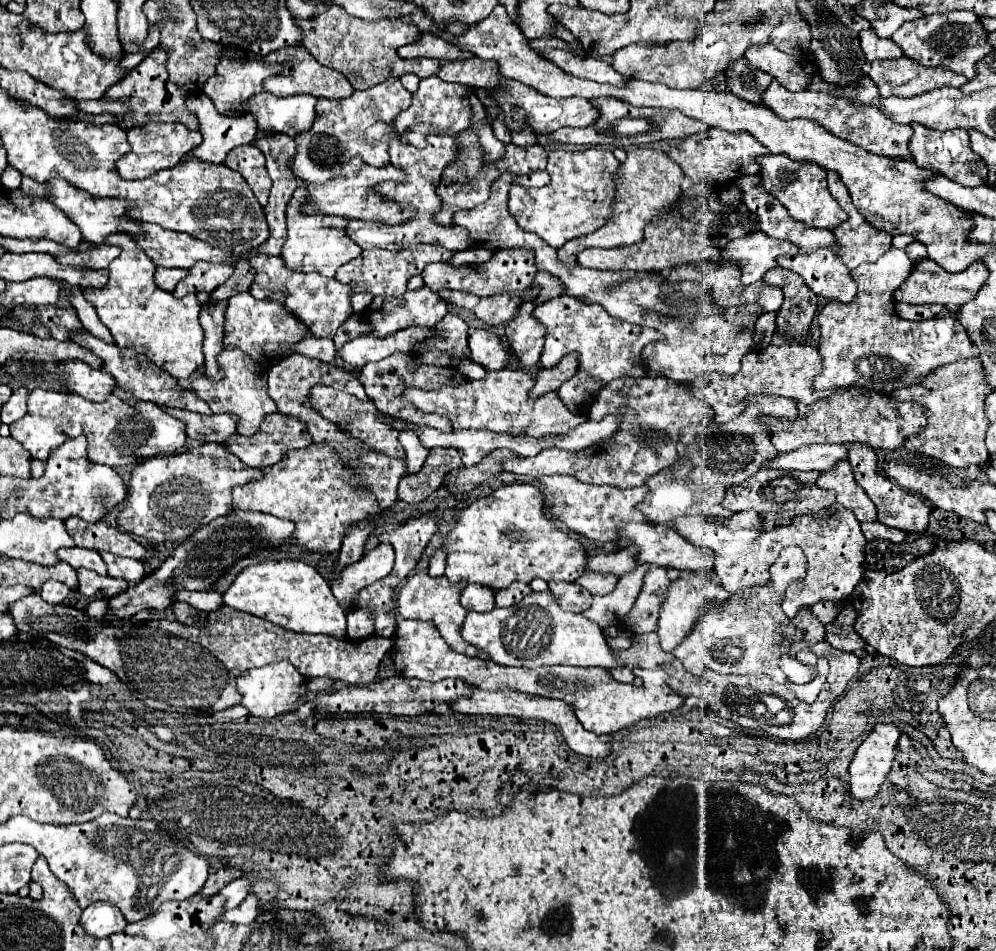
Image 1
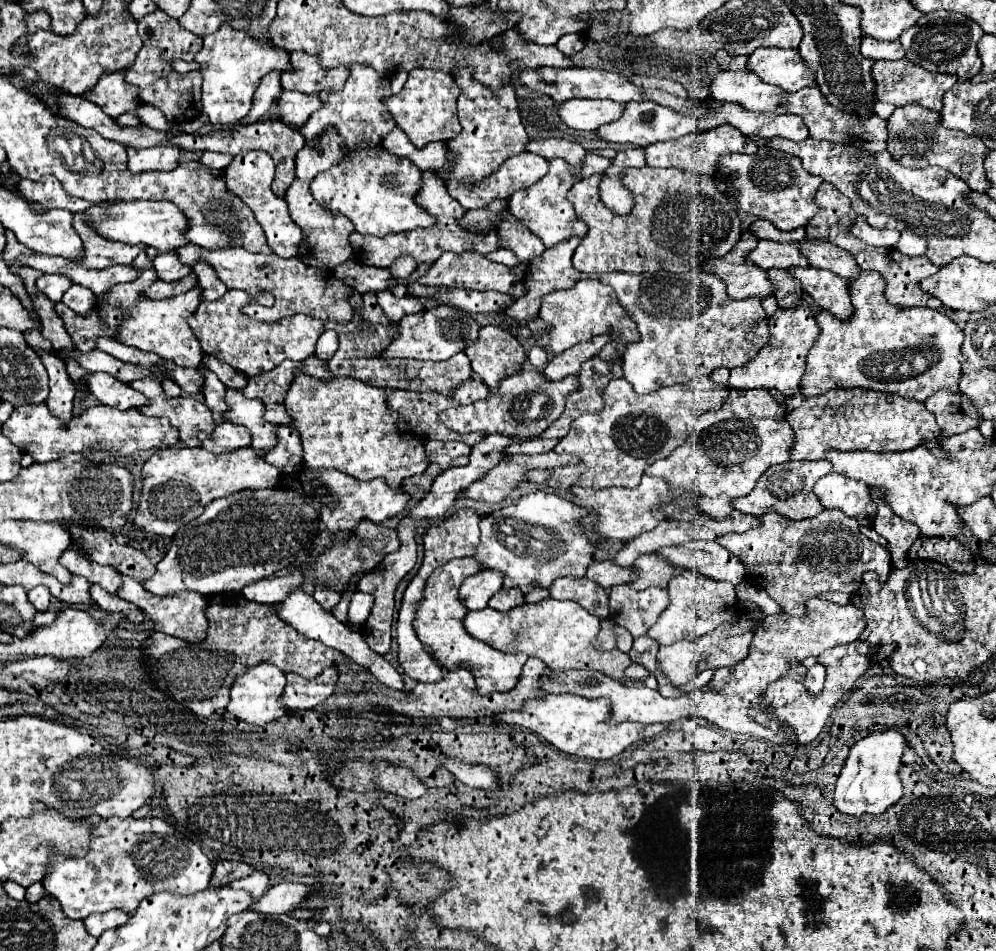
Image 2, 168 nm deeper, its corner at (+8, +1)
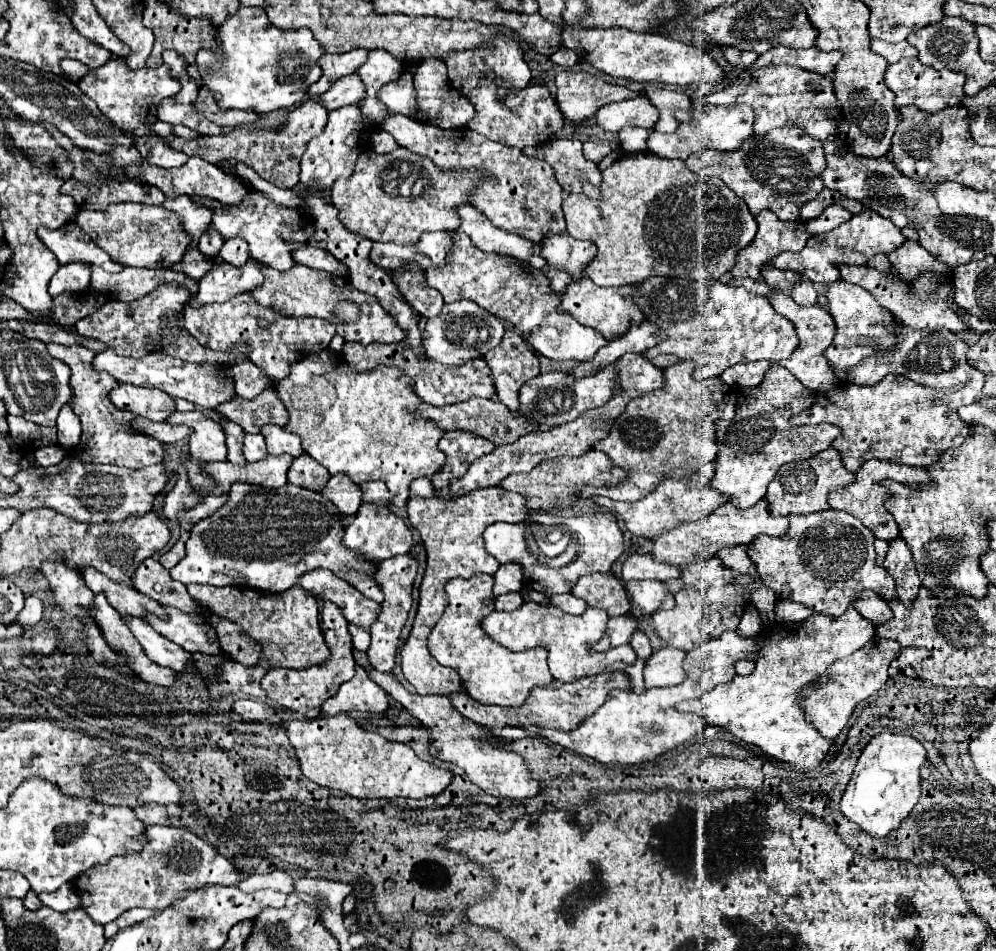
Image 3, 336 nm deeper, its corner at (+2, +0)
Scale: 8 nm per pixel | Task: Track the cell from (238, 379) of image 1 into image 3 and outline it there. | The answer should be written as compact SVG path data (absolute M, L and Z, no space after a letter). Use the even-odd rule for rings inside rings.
M262 426L262 436L266 438L266 446L268 446L268 454L290 454L290 456L300 456L302 454L302 446L300 446L300 438L292 432L286 432L280 426Z

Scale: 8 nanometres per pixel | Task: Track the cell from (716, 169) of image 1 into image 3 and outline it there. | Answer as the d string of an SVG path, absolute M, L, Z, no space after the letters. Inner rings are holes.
M692 100L692 104L698 104L698 112L690 124L678 126L672 134L652 132L648 136L648 150L660 158L666 160L686 160L690 154L702 150L702 148L714 148L714 150L738 150L742 142L746 142L752 134L754 124L754 112L750 106L702 106L700 100Z

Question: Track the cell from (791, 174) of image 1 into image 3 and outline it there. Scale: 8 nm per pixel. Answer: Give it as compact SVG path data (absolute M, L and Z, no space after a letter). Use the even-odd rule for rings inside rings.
M800 128L772 130L766 136L752 134L744 142L742 152L718 152L718 150L700 150L692 154L686 164L700 176L718 176L730 190L736 192L748 206L748 210L758 216L762 210L772 210L784 222L796 222L798 210L802 204L810 202L824 188L820 172L826 166L822 142L810 138Z

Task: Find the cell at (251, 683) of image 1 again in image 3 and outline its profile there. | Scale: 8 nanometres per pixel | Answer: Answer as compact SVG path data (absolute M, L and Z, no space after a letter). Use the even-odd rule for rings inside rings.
M236 700L232 706L232 712L238 714L242 720L252 720L252 722L260 722L276 716L276 710L264 704L262 700Z

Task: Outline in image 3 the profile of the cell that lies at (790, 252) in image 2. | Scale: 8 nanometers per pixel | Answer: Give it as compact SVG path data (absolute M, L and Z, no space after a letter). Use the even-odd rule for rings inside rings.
M864 210L852 216L848 222L836 226L834 230L812 236L810 242L806 242L806 246L800 252L786 252L786 254L774 256L770 264L778 270L794 270L816 284L826 284L826 282L834 282L840 278L838 268L836 268L838 264L866 264L866 260L872 258L874 254L878 252L890 254L904 242L906 238L900 232L900 228L896 228L890 220L882 218L880 214L872 210Z

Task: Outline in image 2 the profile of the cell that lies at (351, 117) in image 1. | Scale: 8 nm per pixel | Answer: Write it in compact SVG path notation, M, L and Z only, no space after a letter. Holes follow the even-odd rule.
M352 65L350 77L346 79L346 85L342 91L336 91L336 93L322 91L320 93L322 109L318 109L308 119L308 123L304 123L302 135L310 143L326 127L336 127L338 133L344 137L348 151L380 145L382 137L386 137L396 127L392 113L384 105L384 97L388 97L388 95L390 95L390 77L386 73L378 73L370 65Z

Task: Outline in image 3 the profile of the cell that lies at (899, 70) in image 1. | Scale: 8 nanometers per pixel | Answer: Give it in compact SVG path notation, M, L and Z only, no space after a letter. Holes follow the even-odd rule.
M904 58L896 64L890 64L886 70L886 86L896 94L896 106L914 104L924 112L938 112L950 106L958 106L964 100L964 74L952 70L936 70L918 62L918 58Z

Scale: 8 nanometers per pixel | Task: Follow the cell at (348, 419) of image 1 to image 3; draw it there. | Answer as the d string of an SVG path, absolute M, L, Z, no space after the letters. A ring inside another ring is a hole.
M322 350L298 360L290 368L290 376L276 384L280 400L284 402L290 422L286 430L294 432L302 440L302 448L322 464L330 474L346 474L356 484L366 480L382 480L386 482L394 506L406 506L410 482L416 478L430 478L444 466L444 454L438 450L438 440L442 438L442 430L430 420L412 418L412 410L420 404L418 396L410 390L410 378L404 376L398 368L380 366L372 372L354 372L340 354L332 350Z

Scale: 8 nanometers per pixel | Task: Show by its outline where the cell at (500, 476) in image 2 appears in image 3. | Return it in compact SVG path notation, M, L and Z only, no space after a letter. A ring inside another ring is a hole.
M590 450L582 456L558 456L558 458L548 458L538 462L538 466L534 466L534 470L530 472L522 472L522 474L510 474L508 478L504 478L498 486L508 490L508 492L516 492L522 494L526 498L526 506L534 508L534 510L548 510L554 504L562 504L562 506L570 506L576 498L576 492L582 486L616 486L626 474L622 474L620 468L614 468L610 458L598 450Z

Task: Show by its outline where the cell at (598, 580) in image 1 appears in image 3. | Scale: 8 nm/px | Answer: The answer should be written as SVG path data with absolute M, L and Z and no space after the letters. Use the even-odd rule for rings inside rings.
M636 554L622 564L622 582L628 580L668 580L678 578L678 568L654 562L650 554Z

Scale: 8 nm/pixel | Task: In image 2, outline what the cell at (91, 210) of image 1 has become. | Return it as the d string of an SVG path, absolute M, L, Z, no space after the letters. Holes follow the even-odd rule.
M122 201L112 207L92 207L84 211L92 217L92 227L112 241L122 241L128 245L146 245L158 251L172 251L182 245L188 245L184 229L188 229L188 219L176 205L170 201Z

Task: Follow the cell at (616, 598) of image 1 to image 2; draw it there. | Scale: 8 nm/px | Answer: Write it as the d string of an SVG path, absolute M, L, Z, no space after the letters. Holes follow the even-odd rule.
M656 553L648 557L640 557L640 561L636 561L634 567L640 571L640 577L630 583L634 585L634 589L646 589L650 585L666 589L668 581L678 573L674 565L670 565L664 557L658 557Z

